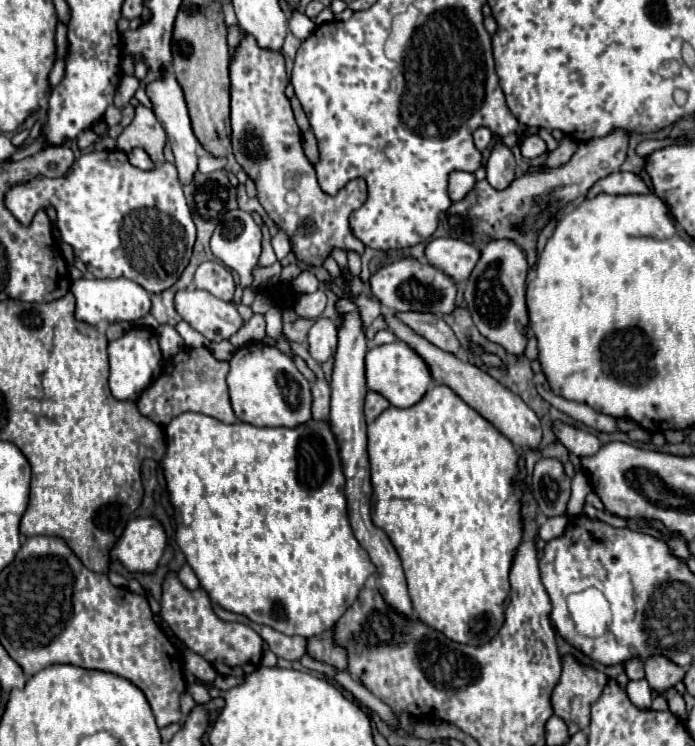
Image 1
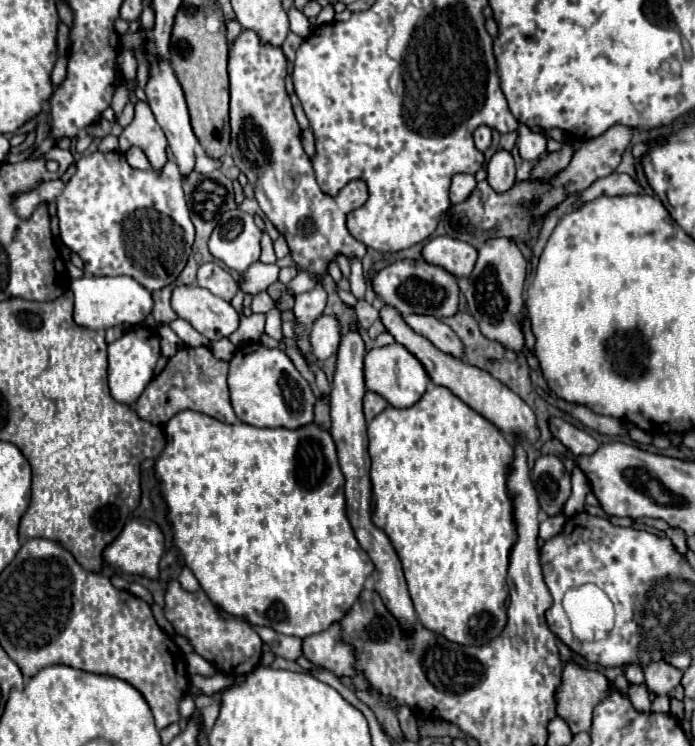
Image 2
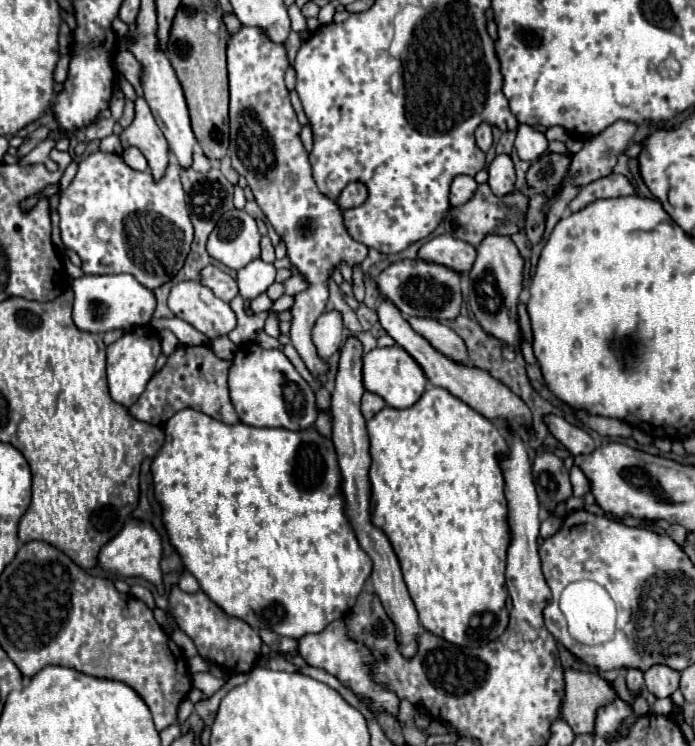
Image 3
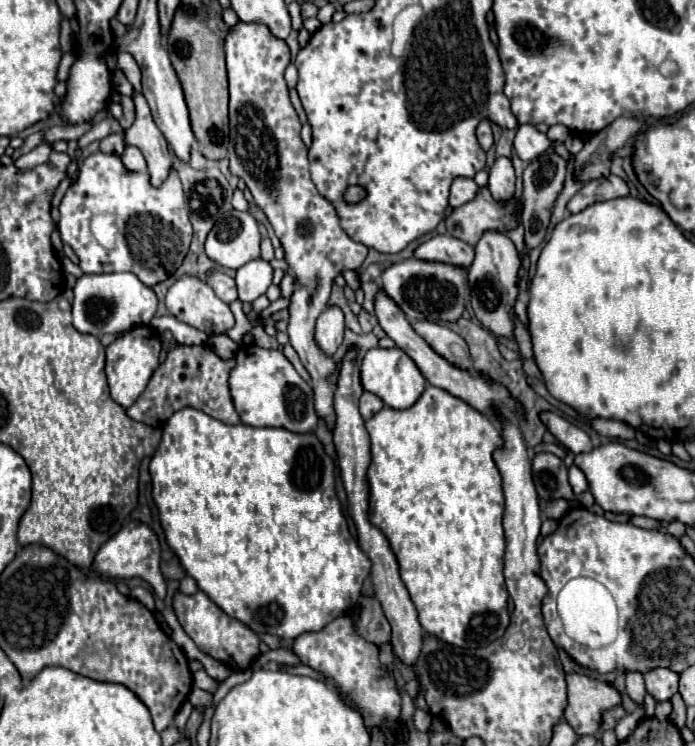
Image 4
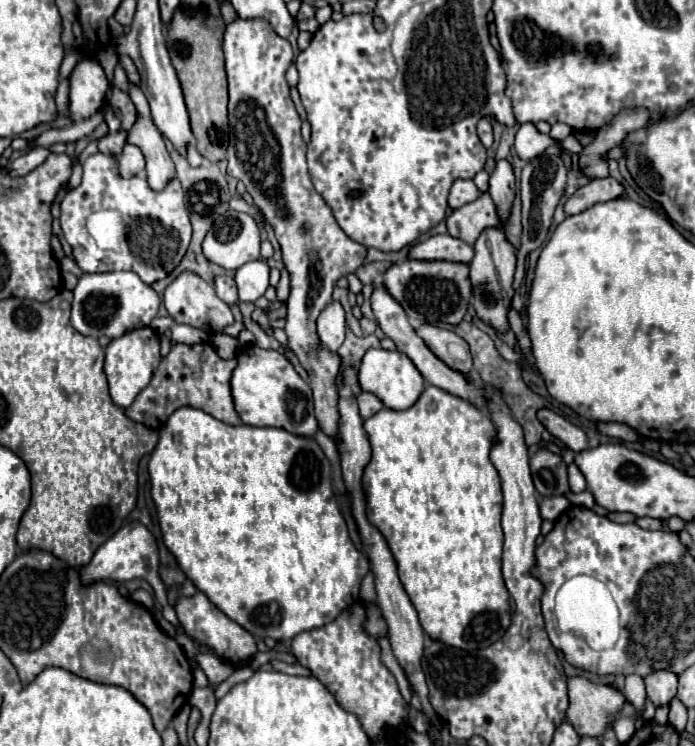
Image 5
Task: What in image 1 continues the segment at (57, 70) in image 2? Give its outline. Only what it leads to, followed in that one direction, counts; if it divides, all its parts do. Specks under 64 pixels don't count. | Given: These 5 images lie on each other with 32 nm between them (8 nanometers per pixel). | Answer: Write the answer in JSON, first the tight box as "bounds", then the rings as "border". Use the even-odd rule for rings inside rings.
{"bounds":[48,59,65,87],"border":[[[57,59],[48,77],[48,81],[51,87],[58,85],[62,81],[65,72],[64,69],[65,69],[65,60]]]}

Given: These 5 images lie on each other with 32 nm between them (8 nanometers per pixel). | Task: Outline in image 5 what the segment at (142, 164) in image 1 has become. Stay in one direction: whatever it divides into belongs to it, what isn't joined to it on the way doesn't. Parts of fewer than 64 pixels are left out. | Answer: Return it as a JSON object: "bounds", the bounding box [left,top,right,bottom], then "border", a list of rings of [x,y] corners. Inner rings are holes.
{"bounds":[116,144,146,176],"border":[[[126,144],[122,154],[116,156],[116,160],[120,164],[122,176],[136,176],[136,174],[144,174],[144,170],[146,170],[146,162],[144,162],[140,148],[136,148],[132,144]]]}

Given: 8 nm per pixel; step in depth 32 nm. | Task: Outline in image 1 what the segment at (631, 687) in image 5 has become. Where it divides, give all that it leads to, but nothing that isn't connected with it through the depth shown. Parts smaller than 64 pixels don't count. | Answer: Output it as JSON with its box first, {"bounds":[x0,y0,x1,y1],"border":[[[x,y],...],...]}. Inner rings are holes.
{"bounds":[626,656,644,680],"border":[[[638,656],[630,658],[630,660],[626,662],[626,674],[628,674],[630,680],[640,680],[640,678],[644,678],[644,660],[638,658]]]}

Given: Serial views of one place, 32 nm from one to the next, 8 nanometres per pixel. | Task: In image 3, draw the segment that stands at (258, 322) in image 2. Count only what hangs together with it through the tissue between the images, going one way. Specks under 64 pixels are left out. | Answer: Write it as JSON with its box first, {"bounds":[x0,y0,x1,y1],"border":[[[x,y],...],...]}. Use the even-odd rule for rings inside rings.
{"bounds":[228,294,269,346],"border":[[[240,294],[230,302],[230,306],[232,306],[232,310],[234,310],[236,316],[238,316],[238,326],[228,334],[228,338],[230,338],[236,346],[240,346],[240,344],[244,344],[244,342],[248,342],[248,340],[254,342],[256,336],[258,336],[258,330],[264,328],[264,320],[267,319],[269,311],[248,316],[248,314],[244,312],[244,298],[242,298]]]}

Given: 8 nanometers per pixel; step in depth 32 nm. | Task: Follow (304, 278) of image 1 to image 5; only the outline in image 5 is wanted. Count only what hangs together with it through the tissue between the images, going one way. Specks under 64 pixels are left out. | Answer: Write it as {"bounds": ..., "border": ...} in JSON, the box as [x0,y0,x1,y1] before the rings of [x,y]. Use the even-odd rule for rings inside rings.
{"bounds":[276,270,290,300],"border":[[[282,270],[282,278],[280,278],[280,282],[278,282],[278,286],[276,286],[276,292],[278,292],[278,300],[286,300],[288,298],[288,294],[290,294],[290,274],[286,272],[286,270]]]}

